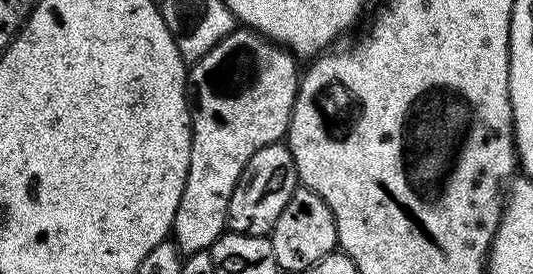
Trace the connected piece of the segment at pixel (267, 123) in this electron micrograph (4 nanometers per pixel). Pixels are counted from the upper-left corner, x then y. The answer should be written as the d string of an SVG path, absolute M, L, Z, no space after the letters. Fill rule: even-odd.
M236 28L228 36L224 36L224 40L220 40L220 44L216 44L210 51L200 59L193 63L188 70L188 101L190 107L190 139L192 140L192 148L190 149L190 163L188 164L188 180L184 184L184 196L180 196L180 208L176 208L176 216L174 217L174 228L172 231L173 241L177 242L178 247L182 249L183 255L201 254L209 251L212 243L216 241L228 230L228 204L232 200L232 192L236 188L236 184L240 180L240 176L244 172L244 168L248 164L248 160L252 160L252 156L256 152L260 152L260 148L264 148L273 142L282 142L286 137L286 132L290 128L290 117L292 116L292 108L294 101L298 95L298 83L300 81L300 66L297 66L295 55L289 50L278 45L277 42L271 42L256 30L249 28Z

